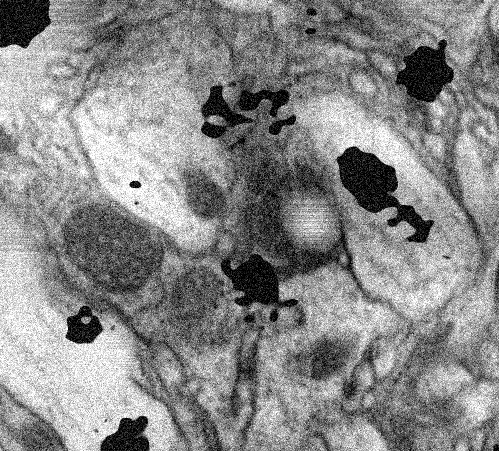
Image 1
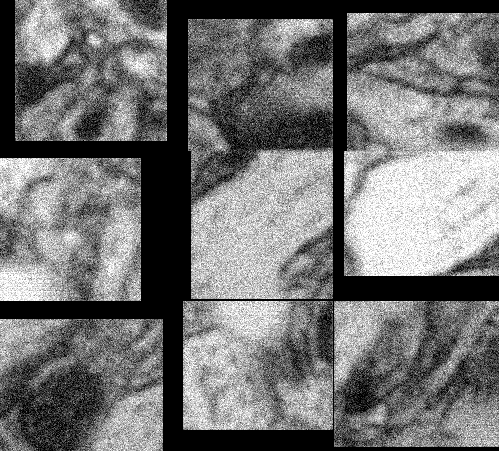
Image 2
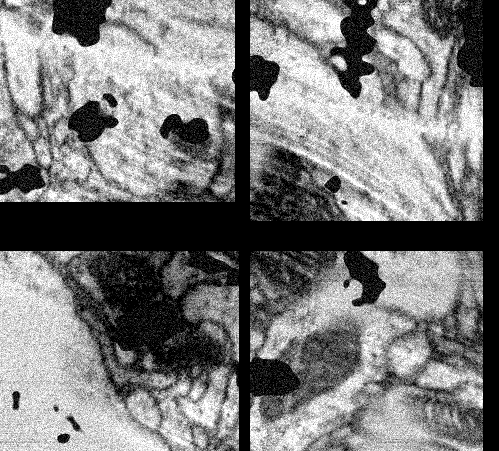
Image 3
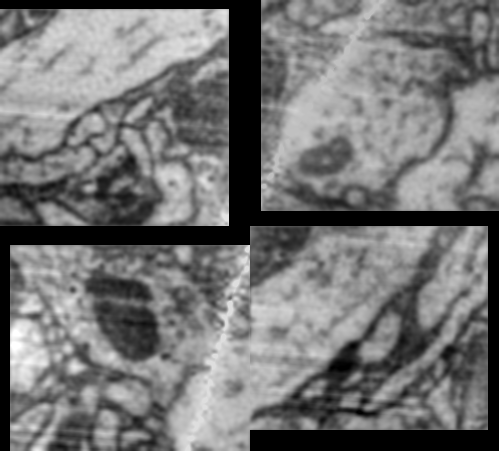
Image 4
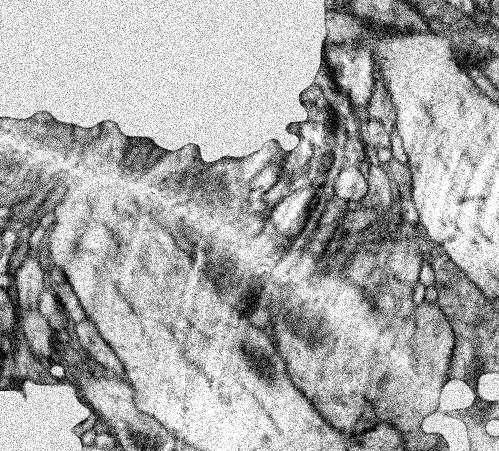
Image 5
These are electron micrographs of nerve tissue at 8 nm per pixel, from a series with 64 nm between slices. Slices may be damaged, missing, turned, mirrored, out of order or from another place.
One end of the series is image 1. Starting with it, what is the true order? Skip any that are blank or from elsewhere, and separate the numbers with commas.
1, 2, 4, 3, 5

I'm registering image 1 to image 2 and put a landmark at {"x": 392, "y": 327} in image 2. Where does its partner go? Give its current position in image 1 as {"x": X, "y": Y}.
{"x": 336, "y": 77}

